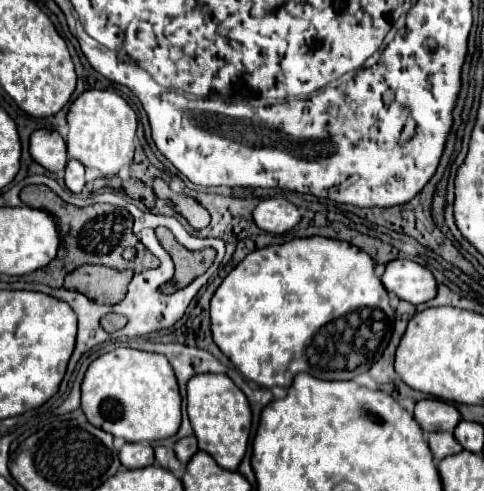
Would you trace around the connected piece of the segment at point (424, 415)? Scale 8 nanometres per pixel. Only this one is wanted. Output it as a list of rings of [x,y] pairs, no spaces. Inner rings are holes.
[[[421,399],[415,405],[413,417],[421,425],[423,431],[453,431],[455,425],[461,421],[459,411],[445,401],[439,399]]]

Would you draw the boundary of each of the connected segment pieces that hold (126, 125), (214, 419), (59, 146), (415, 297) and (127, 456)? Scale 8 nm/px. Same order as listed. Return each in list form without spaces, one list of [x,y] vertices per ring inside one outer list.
[[[91,89],[83,91],[69,107],[67,113],[69,135],[67,135],[67,153],[77,159],[87,169],[101,171],[103,177],[113,177],[117,171],[133,161],[135,151],[135,133],[137,133],[137,115],[111,89]]]
[[[223,373],[195,375],[187,383],[187,415],[199,449],[213,455],[223,469],[235,471],[247,451],[247,439],[251,433],[251,409],[243,391]]]
[[[39,129],[31,135],[29,153],[39,165],[43,165],[47,171],[53,173],[63,171],[67,165],[65,139],[51,129]]]
[[[395,259],[387,263],[385,273],[381,275],[381,283],[389,293],[413,305],[425,303],[437,293],[435,277],[425,267],[407,259]]]
[[[125,443],[119,451],[119,459],[127,469],[139,469],[155,463],[153,447],[149,443]]]

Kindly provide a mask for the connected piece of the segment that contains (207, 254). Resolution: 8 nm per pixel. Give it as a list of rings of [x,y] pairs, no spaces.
[[[157,227],[155,235],[157,235],[157,239],[161,239],[161,245],[165,247],[165,251],[171,255],[171,259],[175,263],[175,275],[167,283],[167,291],[165,293],[173,293],[177,289],[187,287],[193,279],[203,275],[215,261],[215,251],[213,249],[187,251],[185,247],[181,247],[175,241],[171,231],[165,229],[165,227]]]

